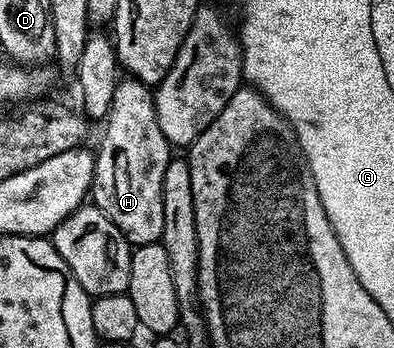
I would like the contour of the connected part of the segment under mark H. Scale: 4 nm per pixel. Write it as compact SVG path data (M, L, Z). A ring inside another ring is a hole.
M120 78L105 126L103 140L95 151L90 198L94 206L102 209L105 217L121 229L128 243L158 243L165 225L161 181L165 181L165 169L173 158L173 144L161 133L161 125L157 125L152 88L139 79Z

